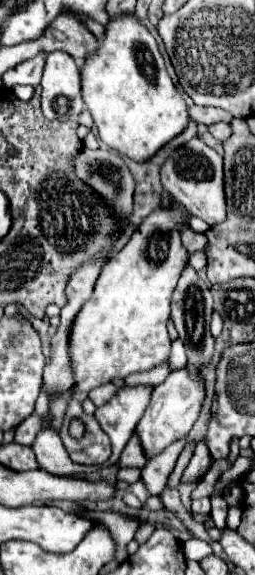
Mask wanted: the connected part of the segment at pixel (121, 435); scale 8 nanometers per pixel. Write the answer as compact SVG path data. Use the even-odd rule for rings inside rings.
M138 384L138 386L124 386L120 388L104 406L98 406L94 418L108 434L112 442L112 456L108 464L118 462L126 442L130 440L134 426L142 418L146 410L146 402L150 400L154 386Z

